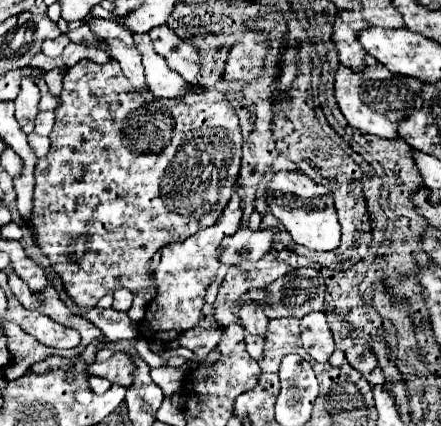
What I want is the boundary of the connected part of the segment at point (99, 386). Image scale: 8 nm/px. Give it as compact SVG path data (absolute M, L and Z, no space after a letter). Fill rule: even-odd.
M96 376L89 377L89 385L91 390L98 395L105 393L111 387L107 379Z

